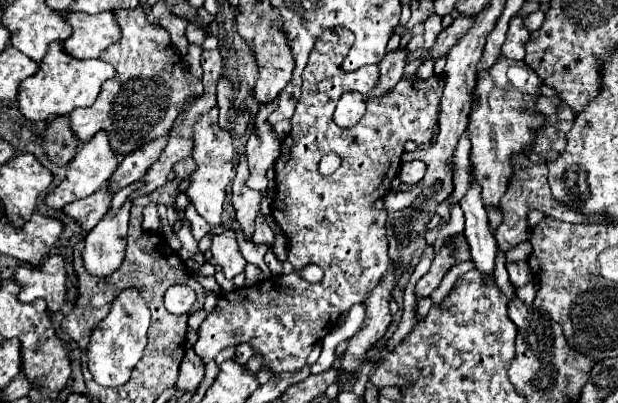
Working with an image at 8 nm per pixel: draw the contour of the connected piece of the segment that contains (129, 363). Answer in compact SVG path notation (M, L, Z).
M136 289L122 291L114 299L114 305L112 305L110 313L106 315L106 319L102 319L100 327L90 337L88 369L96 383L114 387L114 385L122 385L130 379L130 373L132 373L134 365L142 359L142 351L148 343L148 335L146 335L148 327L150 327L150 311L146 307L144 299L140 297L140 293Z

